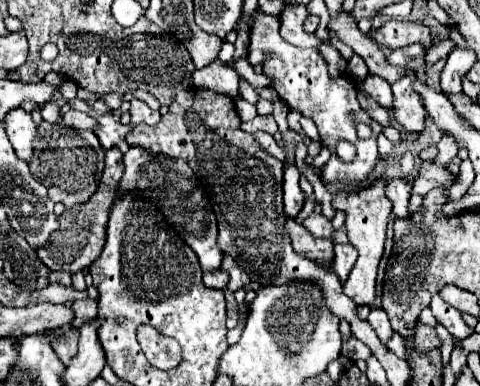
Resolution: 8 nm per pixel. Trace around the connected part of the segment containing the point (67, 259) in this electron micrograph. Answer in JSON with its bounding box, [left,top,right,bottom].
[38,148,124,272]

